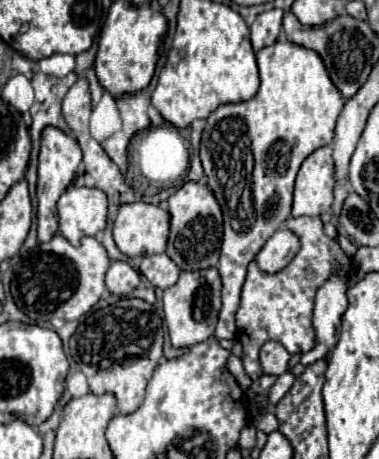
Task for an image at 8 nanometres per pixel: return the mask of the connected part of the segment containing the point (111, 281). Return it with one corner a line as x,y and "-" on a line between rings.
112,263
106,273
106,287
112,295
126,297
140,283
140,273
136,273
128,263

